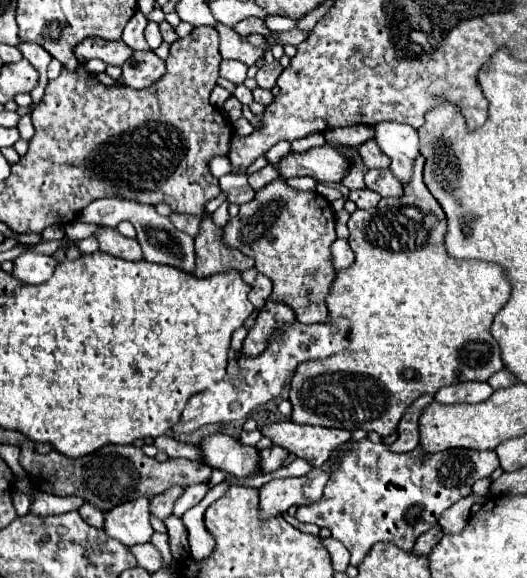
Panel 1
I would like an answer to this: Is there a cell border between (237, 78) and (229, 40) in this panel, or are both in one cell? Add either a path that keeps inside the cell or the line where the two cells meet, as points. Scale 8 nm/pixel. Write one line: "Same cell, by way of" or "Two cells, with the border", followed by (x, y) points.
Two cells, with the border (223, 59), (239, 60), (240, 62), (243, 62), (244, 64), (246, 64), (246, 66), (249, 67)

